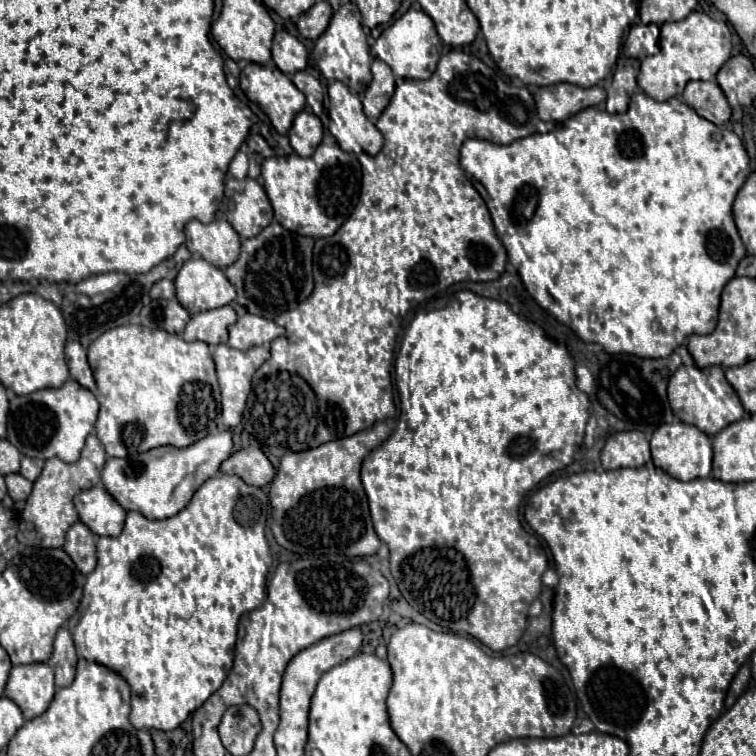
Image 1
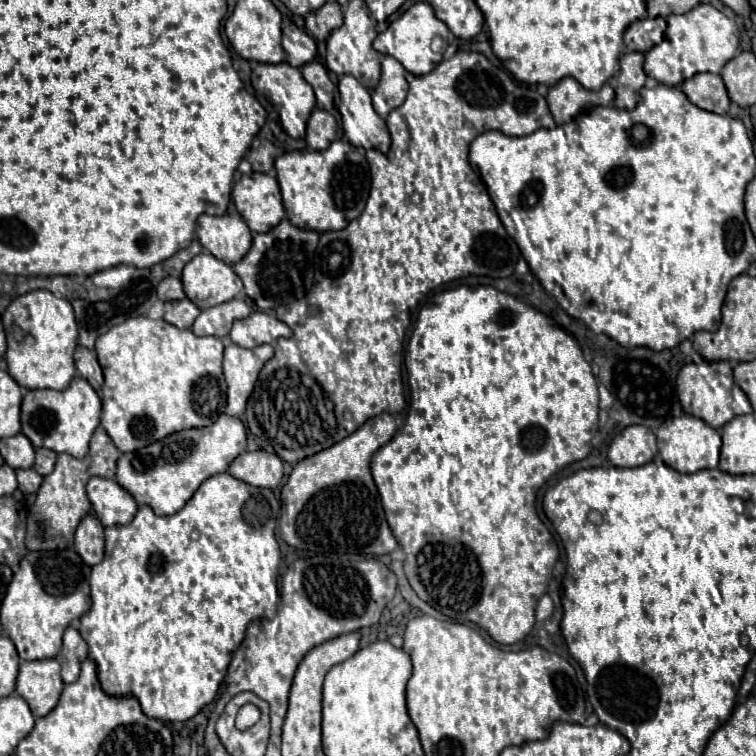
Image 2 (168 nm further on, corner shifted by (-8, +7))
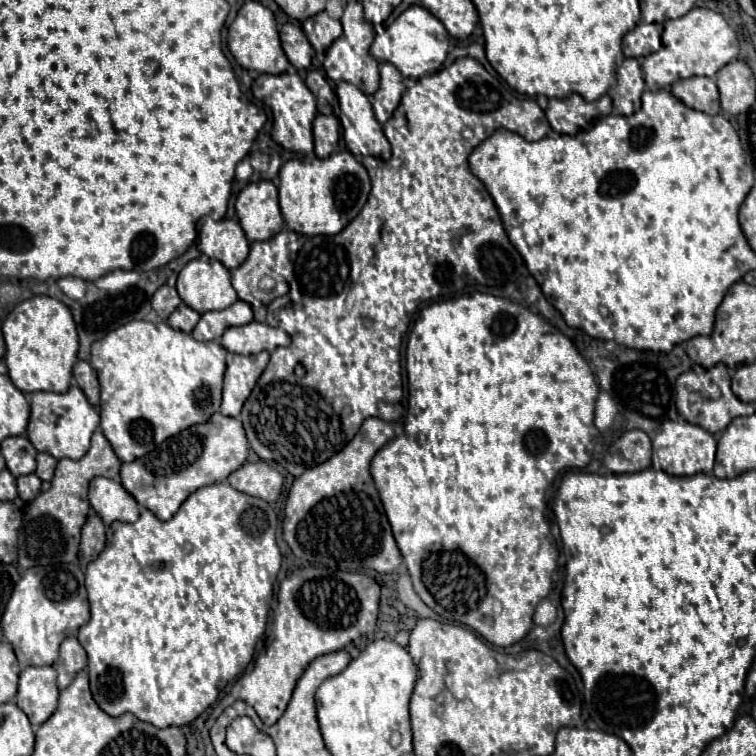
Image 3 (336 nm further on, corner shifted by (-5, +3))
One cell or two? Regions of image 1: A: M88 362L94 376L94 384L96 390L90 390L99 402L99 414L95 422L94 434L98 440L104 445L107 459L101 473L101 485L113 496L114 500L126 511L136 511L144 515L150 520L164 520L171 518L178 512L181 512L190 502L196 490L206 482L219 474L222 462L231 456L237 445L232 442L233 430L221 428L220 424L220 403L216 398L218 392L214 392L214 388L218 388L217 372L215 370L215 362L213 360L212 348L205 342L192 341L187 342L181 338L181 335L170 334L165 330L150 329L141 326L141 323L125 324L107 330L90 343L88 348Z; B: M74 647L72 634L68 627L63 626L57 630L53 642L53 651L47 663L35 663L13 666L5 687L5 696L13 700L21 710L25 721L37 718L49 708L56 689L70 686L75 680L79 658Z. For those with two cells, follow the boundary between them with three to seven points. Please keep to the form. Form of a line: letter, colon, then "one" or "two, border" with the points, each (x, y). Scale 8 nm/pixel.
A: two, border (220, 427), (214, 433), (208, 433), (183, 447), (167, 444), (130, 456), (107, 457)
B: two, border (47, 662), (53, 669), (54, 686), (56, 688)

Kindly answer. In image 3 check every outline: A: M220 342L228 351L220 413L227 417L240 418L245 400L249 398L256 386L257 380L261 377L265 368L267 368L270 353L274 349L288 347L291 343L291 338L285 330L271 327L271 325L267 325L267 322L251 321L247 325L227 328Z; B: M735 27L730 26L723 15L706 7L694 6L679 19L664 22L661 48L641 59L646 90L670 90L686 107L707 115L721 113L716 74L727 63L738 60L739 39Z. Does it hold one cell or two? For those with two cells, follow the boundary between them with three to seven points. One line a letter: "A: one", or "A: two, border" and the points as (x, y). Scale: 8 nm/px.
A: two, border (228, 352), (248, 355), (266, 350), (269, 353)
B: two, border (714, 79), (703, 75), (693, 75), (678, 79), (668, 88)

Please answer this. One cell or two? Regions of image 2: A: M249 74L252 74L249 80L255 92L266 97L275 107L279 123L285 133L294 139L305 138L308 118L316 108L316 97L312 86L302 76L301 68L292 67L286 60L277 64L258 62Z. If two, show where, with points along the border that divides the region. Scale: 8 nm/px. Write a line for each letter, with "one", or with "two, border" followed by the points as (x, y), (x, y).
A: one

